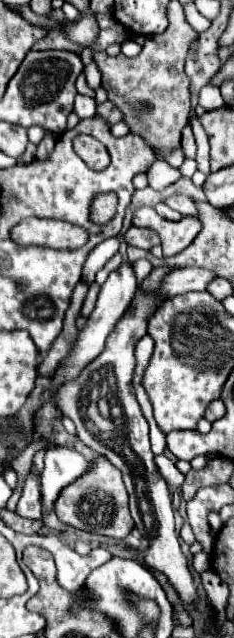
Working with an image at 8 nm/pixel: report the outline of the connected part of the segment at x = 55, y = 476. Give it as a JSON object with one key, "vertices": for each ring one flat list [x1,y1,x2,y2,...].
{"vertices":[[66,447,46,449,46,467,42,471,44,511,52,511,60,491,70,483,74,483,76,479,80,479,90,467,92,463,78,451,72,451]]}

